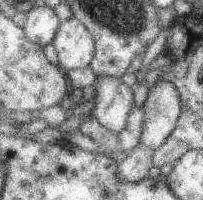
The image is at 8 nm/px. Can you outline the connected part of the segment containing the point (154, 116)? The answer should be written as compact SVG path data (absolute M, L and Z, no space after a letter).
M160 79L151 89L146 109L146 127L142 135L140 151L157 151L168 143L170 135L178 129L183 113L183 97L180 89L172 83Z

